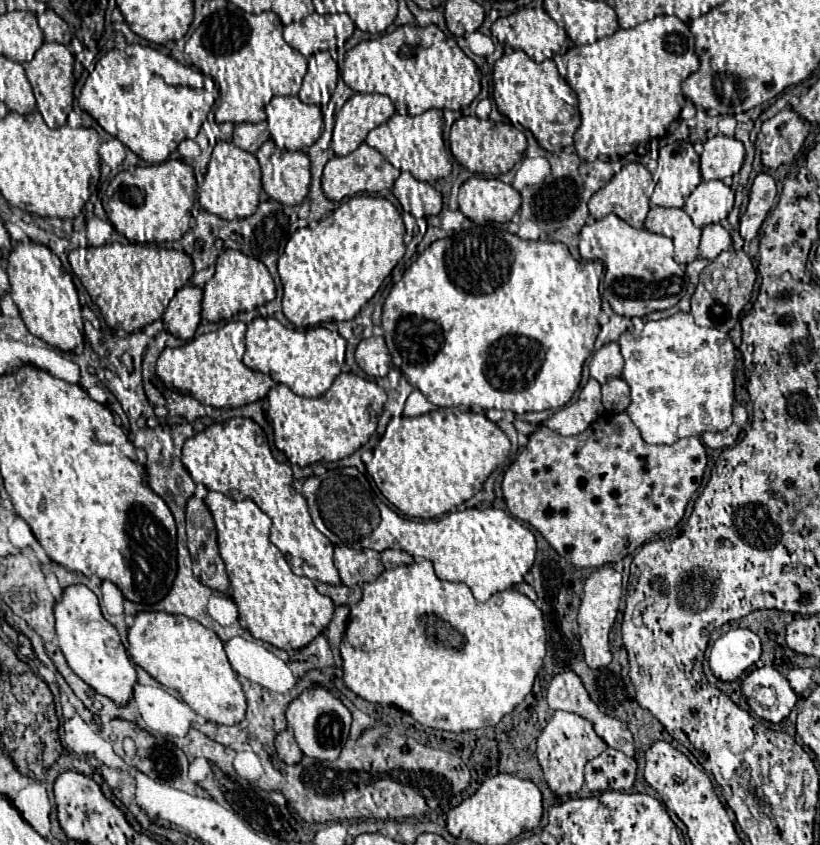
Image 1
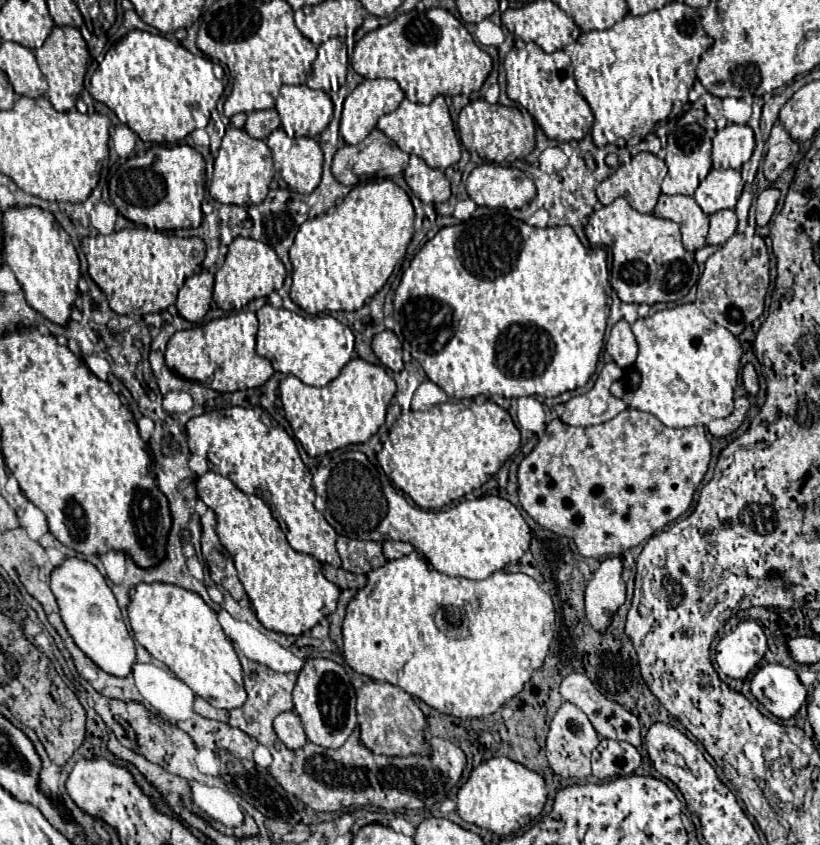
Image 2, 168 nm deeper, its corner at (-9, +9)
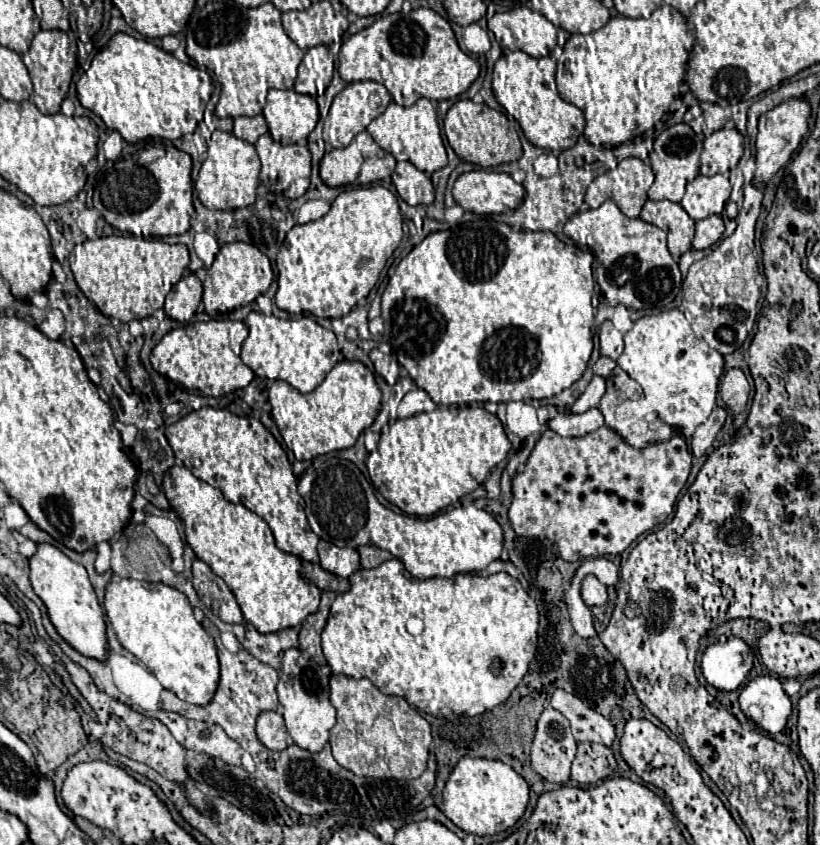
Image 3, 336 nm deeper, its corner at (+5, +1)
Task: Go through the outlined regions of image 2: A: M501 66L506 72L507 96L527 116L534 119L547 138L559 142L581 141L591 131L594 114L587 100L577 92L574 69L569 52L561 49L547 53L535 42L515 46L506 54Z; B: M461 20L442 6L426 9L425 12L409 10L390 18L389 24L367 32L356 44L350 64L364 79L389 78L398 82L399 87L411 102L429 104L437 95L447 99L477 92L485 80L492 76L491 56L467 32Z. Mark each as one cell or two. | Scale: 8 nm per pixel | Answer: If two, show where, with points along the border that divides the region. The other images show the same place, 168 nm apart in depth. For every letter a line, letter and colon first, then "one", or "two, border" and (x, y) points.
A: one
B: one

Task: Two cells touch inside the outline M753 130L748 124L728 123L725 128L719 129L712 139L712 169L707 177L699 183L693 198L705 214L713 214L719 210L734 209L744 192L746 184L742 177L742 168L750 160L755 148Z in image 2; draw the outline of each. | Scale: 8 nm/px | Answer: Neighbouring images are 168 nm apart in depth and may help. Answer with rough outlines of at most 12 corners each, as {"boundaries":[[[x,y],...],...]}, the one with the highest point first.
{"boundaries":[[[748,124],[712,139],[712,169],[742,170],[755,148]],[[711,169],[693,195],[709,215],[736,208],[742,170]]]}

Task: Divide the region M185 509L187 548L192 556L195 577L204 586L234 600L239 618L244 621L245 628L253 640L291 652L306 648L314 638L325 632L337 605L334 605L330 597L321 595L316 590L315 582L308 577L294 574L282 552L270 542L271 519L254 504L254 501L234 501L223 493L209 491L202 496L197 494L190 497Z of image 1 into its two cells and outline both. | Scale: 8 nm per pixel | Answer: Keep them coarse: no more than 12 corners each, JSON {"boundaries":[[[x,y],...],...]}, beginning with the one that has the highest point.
{"boundaries":[[[202,498],[228,596],[253,640],[287,652],[337,605],[294,574],[254,501]],[[200,495],[185,507],[195,577],[228,595],[216,525]]]}

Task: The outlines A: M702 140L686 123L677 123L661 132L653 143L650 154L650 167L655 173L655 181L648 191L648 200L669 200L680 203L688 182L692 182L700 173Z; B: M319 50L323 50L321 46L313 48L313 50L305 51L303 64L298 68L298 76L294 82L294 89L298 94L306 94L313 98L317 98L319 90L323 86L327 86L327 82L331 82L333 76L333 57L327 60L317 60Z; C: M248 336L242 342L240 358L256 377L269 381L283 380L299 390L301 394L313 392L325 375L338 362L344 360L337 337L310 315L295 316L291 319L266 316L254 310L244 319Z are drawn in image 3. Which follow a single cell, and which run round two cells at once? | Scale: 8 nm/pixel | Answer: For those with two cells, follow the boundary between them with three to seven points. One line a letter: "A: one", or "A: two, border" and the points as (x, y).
A: one
B: one
C: one

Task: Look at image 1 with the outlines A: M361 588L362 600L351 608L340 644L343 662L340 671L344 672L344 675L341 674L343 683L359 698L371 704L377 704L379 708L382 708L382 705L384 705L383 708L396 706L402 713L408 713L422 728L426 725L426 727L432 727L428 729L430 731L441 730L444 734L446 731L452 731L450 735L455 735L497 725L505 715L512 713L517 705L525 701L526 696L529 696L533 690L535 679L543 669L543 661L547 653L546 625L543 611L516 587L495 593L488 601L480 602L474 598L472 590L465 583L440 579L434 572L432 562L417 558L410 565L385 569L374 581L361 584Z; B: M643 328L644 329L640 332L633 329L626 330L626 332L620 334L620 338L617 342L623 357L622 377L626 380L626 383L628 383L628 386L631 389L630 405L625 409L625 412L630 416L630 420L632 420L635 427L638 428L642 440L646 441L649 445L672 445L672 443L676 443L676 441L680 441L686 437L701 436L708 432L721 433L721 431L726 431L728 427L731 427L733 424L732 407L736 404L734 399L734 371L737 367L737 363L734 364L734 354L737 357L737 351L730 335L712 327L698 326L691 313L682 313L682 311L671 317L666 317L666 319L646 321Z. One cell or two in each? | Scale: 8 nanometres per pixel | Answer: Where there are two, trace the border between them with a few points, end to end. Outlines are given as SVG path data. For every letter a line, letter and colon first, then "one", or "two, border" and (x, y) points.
A: one
B: one

